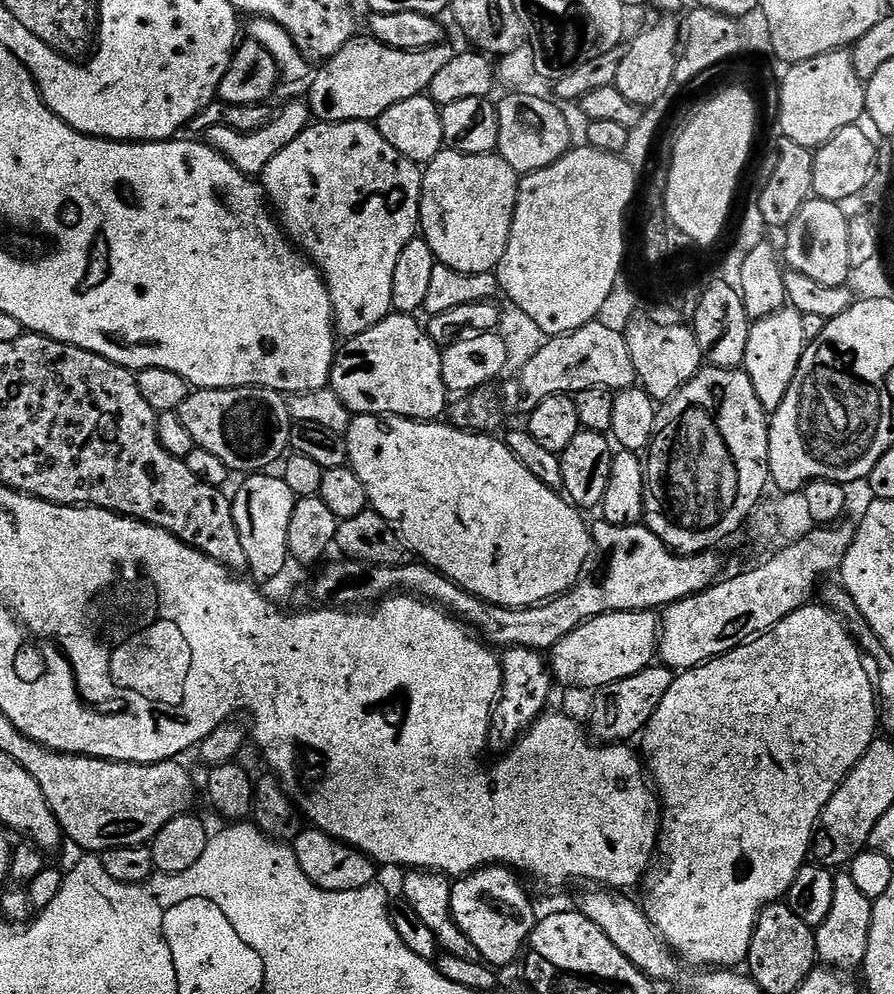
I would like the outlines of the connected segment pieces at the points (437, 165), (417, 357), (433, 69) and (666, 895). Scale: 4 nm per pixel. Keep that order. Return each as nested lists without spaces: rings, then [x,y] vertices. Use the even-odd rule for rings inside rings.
[[[445,150],[427,164],[422,175],[419,231],[437,261],[462,274],[482,274],[496,269],[502,254],[506,254],[506,242],[510,238],[514,206],[520,189],[520,176],[510,162],[498,154],[462,154]]]
[[[389,314],[378,326],[347,337],[339,345],[330,390],[338,394],[349,413],[439,421],[440,415],[449,411],[450,393],[442,380],[442,349],[416,319],[412,314]]]
[[[363,35],[353,36],[351,43],[342,50],[338,50],[338,54],[323,61],[321,68],[324,69],[317,76],[315,73],[311,77],[310,83],[307,85],[309,88],[306,103],[317,121],[329,124],[341,124],[351,120],[379,121],[380,115],[386,110],[390,110],[390,106],[394,106],[406,98],[425,95],[430,82],[434,82],[438,70],[442,70],[442,66],[446,66],[446,62],[450,62],[450,58],[454,55],[453,49],[448,49],[447,43],[444,42],[437,44],[434,48],[424,48],[420,52],[403,52],[372,39],[371,35]]]
[[[809,602],[782,618],[782,622],[774,625],[769,632],[763,632],[761,636],[738,646],[733,652],[715,656],[713,660],[708,660],[697,668],[681,671],[670,690],[666,690],[666,698],[662,698],[658,710],[644,727],[642,756],[646,761],[647,771],[649,768],[656,779],[654,788],[662,801],[662,844],[663,848],[665,844],[668,865],[665,866],[664,873],[649,886],[648,893],[642,899],[642,907],[652,927],[660,931],[660,937],[685,965],[700,964],[696,966],[707,966],[712,970],[732,970],[743,965],[748,959],[760,911],[767,904],[783,901],[787,897],[794,878],[798,878],[798,870],[802,870],[809,859],[824,807],[830,802],[840,783],[848,777],[848,771],[860,761],[862,754],[866,754],[873,740],[877,739],[878,697],[873,673],[870,668],[868,673],[867,667],[869,665],[849,625],[823,603]]]

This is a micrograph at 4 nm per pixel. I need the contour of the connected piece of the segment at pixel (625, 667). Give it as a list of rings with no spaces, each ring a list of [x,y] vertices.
[[[655,611],[607,612],[585,620],[550,649],[550,672],[572,688],[599,690],[622,678],[637,676],[657,659],[660,625]]]

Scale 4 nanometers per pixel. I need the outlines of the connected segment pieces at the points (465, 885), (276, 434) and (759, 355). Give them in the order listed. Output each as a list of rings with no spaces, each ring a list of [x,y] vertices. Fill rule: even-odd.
[[[489,866],[459,877],[452,885],[452,917],[456,919],[456,925],[464,931],[466,938],[470,938],[474,946],[478,946],[481,961],[489,966],[512,964],[515,960],[517,963],[525,951],[528,936],[538,923],[538,915],[532,909],[532,900],[516,879],[517,873],[507,866]]]
[[[253,386],[192,390],[178,411],[182,426],[190,430],[190,438],[194,438],[196,447],[210,450],[210,454],[222,458],[233,473],[260,474],[271,469],[268,467],[289,451],[292,442],[294,421],[285,393],[269,388]]]
[[[785,306],[752,324],[742,368],[748,373],[750,382],[754,382],[754,394],[758,394],[758,402],[762,402],[764,411],[769,414],[782,406],[782,398],[786,398],[786,390],[790,390],[794,374],[798,374],[806,347],[806,334],[802,331],[803,317],[797,308]]]

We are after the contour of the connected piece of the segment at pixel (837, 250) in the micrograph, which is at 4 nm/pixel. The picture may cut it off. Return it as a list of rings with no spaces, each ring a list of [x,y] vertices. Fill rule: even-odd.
[[[807,200],[786,229],[788,245],[784,252],[782,248],[782,256],[787,267],[798,274],[806,274],[806,278],[814,278],[814,282],[822,282],[822,286],[845,286],[849,283],[848,275],[854,272],[848,241],[850,216],[840,208],[843,207],[835,200]]]

